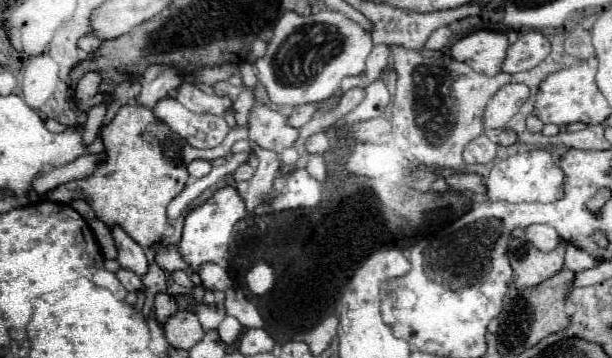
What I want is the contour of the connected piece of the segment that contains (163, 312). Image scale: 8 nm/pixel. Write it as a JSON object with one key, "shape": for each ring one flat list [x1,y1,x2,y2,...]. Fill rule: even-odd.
{"shape":[[158,293,158,295,156,295,154,313,156,313,156,321,158,321,160,325,164,325,166,319,172,317,176,311,178,311,178,309,176,309,176,303,174,303,174,299,172,299,170,295,166,295,166,293]]}

